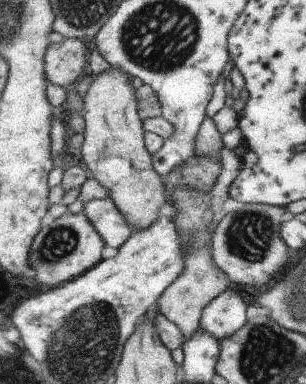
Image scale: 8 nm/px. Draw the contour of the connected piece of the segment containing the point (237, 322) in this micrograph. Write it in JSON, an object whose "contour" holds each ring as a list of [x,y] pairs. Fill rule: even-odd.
{"contour":[[[231,289],[224,291],[218,298],[215,298],[211,305],[203,312],[200,329],[213,334],[221,342],[224,337],[229,337],[238,332],[245,324],[247,324],[247,307],[249,298]]]}

